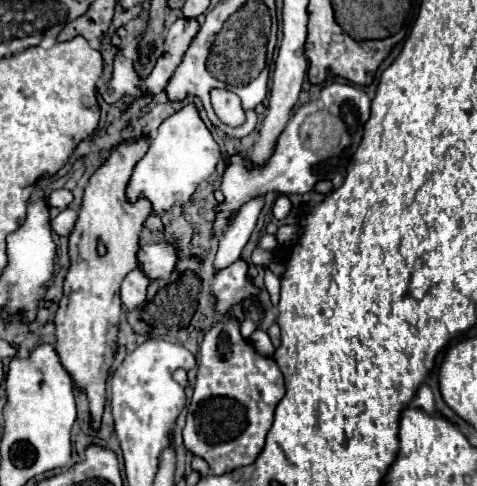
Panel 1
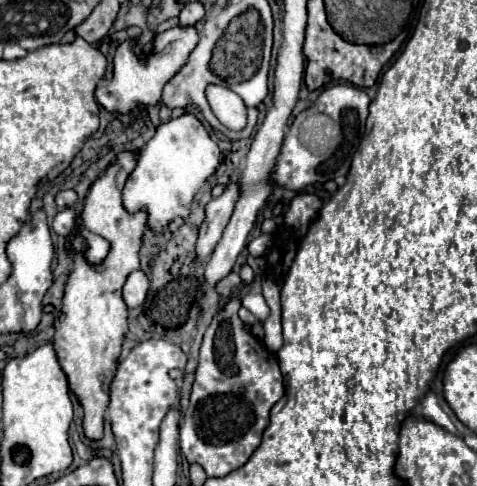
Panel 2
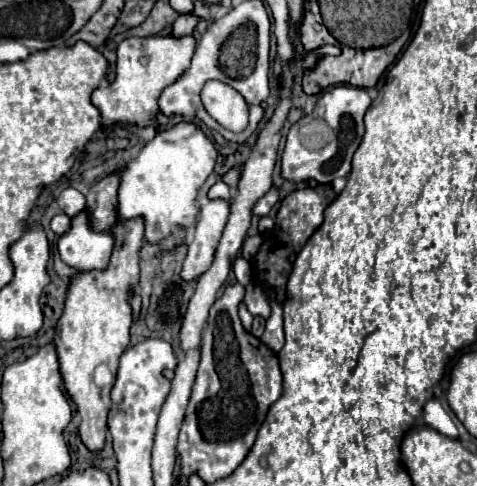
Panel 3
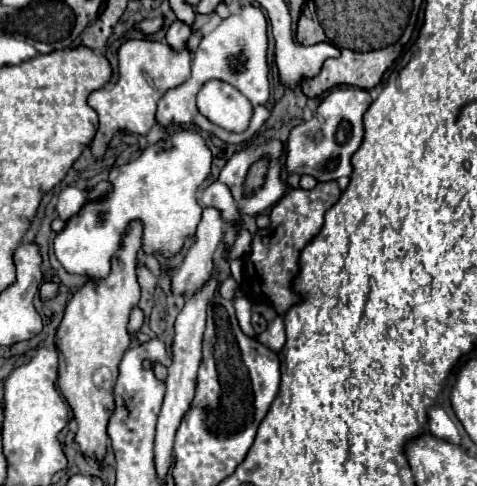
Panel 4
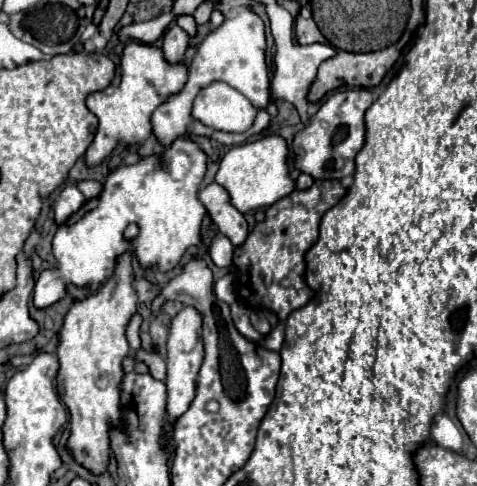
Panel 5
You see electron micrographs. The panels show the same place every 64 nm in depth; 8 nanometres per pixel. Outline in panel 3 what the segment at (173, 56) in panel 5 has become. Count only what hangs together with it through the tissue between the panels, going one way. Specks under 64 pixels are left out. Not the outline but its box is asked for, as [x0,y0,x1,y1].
[170,14,198,38]

